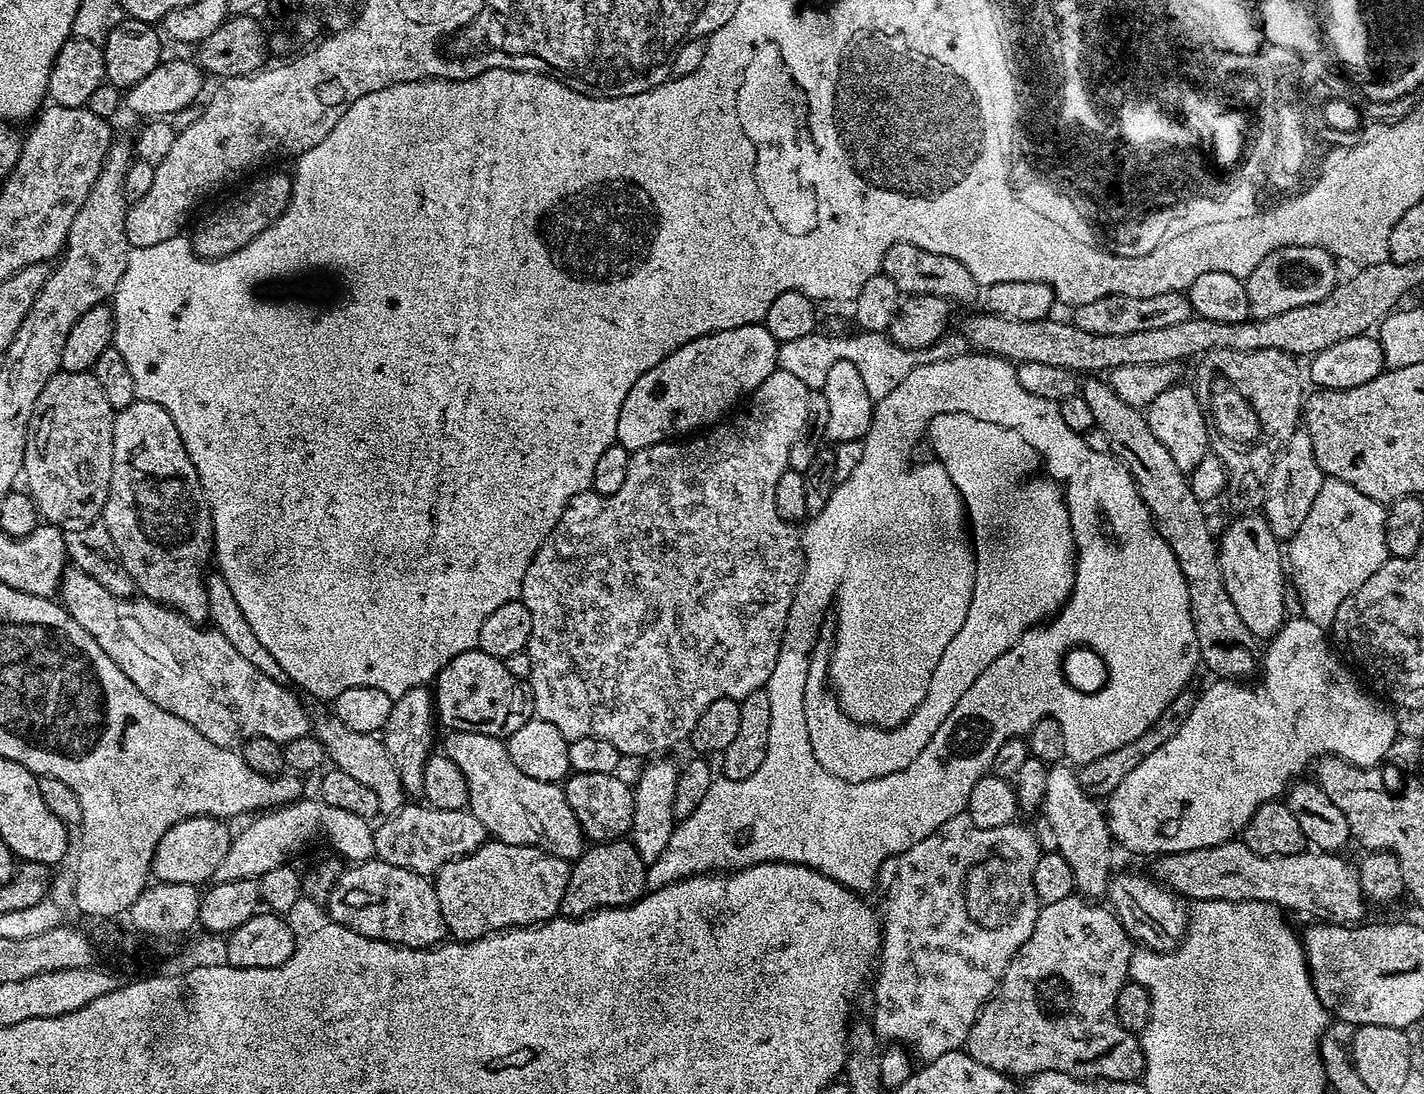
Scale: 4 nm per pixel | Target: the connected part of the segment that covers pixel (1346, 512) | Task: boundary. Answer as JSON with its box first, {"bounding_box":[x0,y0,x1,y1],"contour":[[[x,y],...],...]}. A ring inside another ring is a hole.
{"bounding_box":[1286,478,1389,630],"contour":[[[1326,478],[1322,482],[1322,490],[1318,490],[1318,498],[1314,498],[1314,506],[1310,506],[1310,514],[1306,514],[1306,522],[1298,526],[1286,544],[1286,564],[1290,569],[1290,584],[1296,588],[1298,598],[1302,602],[1303,619],[1314,622],[1325,630],[1331,629],[1334,618],[1338,614],[1338,606],[1350,598],[1389,559],[1386,546],[1386,508],[1374,498],[1366,498],[1362,490],[1354,490],[1350,482]]]}

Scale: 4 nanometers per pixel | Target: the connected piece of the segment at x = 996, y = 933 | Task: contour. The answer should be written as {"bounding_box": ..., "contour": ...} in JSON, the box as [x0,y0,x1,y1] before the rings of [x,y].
{"bounding_box":[870,814,1042,1062],"contour":[[[961,814],[950,818],[950,822],[942,822],[942,826],[934,830],[934,834],[922,838],[922,842],[914,842],[910,850],[885,858],[880,867],[878,880],[881,885],[888,884],[888,897],[884,900],[880,955],[878,971],[875,973],[875,976],[877,975],[876,1013],[870,1017],[870,1023],[877,1037],[888,1042],[903,1042],[914,1053],[915,1059],[920,1062],[942,1058],[942,1054],[955,1052],[967,1045],[970,1026],[974,1026],[980,1007],[996,993],[1000,980],[1006,974],[1006,966],[1034,930],[1034,922],[1042,907],[1039,898],[1034,894],[1034,866],[1041,854],[1042,847],[1040,848],[1039,842],[1036,841],[1035,834],[1030,829],[1023,828],[1020,822],[1013,822],[1006,826],[994,826],[994,830],[982,830],[982,826],[974,826],[974,822],[968,815]]]}

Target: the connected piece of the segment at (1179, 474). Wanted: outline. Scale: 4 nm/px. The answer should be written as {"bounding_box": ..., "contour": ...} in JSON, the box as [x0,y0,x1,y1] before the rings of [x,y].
{"bounding_box":[1082,378,1258,681],"contour":[[[1088,378],[1082,384],[1082,394],[1086,398],[1086,402],[1090,405],[1090,410],[1094,413],[1094,422],[1096,423],[1095,431],[1097,433],[1101,432],[1104,435],[1104,440],[1108,445],[1106,445],[1107,451],[1111,455],[1115,456],[1117,460],[1123,464],[1125,470],[1132,475],[1133,480],[1136,481],[1136,489],[1140,492],[1140,497],[1142,502],[1146,502],[1146,506],[1150,510],[1153,520],[1156,521],[1156,529],[1160,532],[1160,536],[1166,542],[1166,546],[1170,546],[1170,550],[1174,554],[1174,558],[1178,562],[1178,566],[1182,570],[1184,575],[1184,581],[1188,587],[1188,601],[1190,602],[1190,618],[1194,622],[1194,630],[1196,631],[1196,637],[1198,638],[1198,650],[1200,651],[1200,658],[1203,667],[1208,667],[1210,671],[1213,672],[1213,677],[1216,678],[1227,678],[1230,680],[1243,681],[1245,678],[1252,678],[1248,676],[1257,675],[1258,672],[1258,652],[1256,656],[1256,644],[1258,644],[1257,637],[1252,635],[1250,630],[1246,630],[1246,622],[1242,622],[1242,617],[1238,615],[1238,610],[1234,607],[1234,602],[1230,598],[1230,593],[1226,591],[1226,582],[1222,582],[1222,566],[1220,565],[1220,554],[1218,551],[1218,540],[1214,535],[1212,537],[1212,532],[1208,529],[1208,520],[1204,517],[1205,505],[1198,498],[1194,498],[1194,490],[1192,489],[1189,477],[1182,471],[1178,470],[1178,466],[1174,463],[1174,458],[1170,458],[1169,452],[1166,450],[1166,446],[1162,446],[1162,442],[1158,442],[1158,438],[1154,438],[1154,430],[1150,430],[1148,425],[1148,417],[1143,411],[1134,406],[1130,406],[1130,402],[1122,402],[1122,398],[1118,398],[1118,394],[1114,394],[1114,390],[1108,385],[1107,379],[1104,378]]]}

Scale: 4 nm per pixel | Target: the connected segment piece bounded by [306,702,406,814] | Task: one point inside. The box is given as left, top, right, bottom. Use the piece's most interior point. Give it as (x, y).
(363, 755)

